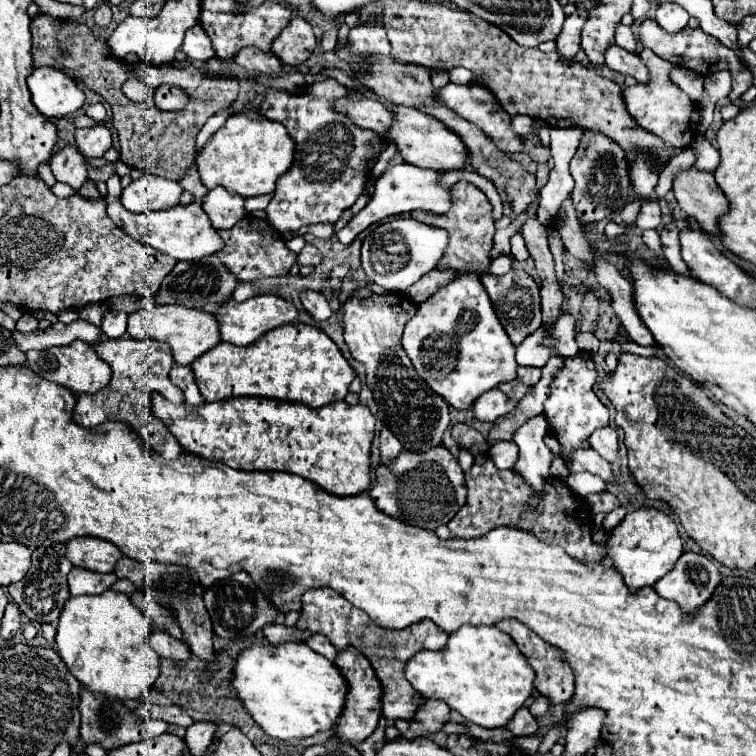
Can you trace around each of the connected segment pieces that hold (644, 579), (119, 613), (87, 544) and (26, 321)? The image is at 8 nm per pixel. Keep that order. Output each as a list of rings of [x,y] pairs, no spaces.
[[[636,509],[610,531],[610,539],[606,541],[606,553],[618,573],[624,577],[626,587],[636,593],[642,587],[652,587],[676,565],[678,557],[682,555],[682,539],[678,535],[676,523],[662,511]]]
[[[104,591],[100,595],[82,595],[70,597],[62,609],[58,633],[56,633],[56,647],[60,657],[64,659],[70,673],[92,693],[100,693],[112,699],[140,699],[154,687],[160,675],[160,655],[150,647],[148,635],[152,631],[152,623],[142,615],[142,611],[132,605],[130,597],[124,593]]]
[[[76,537],[66,543],[66,557],[74,567],[108,573],[114,571],[114,565],[122,557],[122,553],[120,549],[116,549],[116,545],[104,539]]]
[[[24,313],[18,321],[16,321],[16,329],[20,329],[20,331],[36,331],[38,329],[38,319],[34,317],[34,315],[30,315],[30,313]]]

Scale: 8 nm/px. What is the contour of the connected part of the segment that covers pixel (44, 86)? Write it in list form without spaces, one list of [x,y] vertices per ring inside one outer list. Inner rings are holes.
[[[38,67],[28,77],[28,89],[36,109],[44,117],[68,117],[76,113],[86,97],[72,77],[52,67]]]

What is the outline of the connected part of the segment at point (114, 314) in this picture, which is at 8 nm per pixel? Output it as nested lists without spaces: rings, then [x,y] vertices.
[[[108,309],[102,317],[102,325],[100,325],[100,331],[108,337],[108,339],[120,339],[124,337],[126,333],[126,321],[128,321],[128,315],[124,311],[114,311],[114,309]]]

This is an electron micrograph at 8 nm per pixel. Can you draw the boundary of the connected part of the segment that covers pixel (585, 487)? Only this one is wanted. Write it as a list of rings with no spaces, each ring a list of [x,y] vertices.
[[[574,473],[566,479],[568,487],[578,495],[578,497],[586,497],[590,493],[600,493],[606,489],[606,483],[602,477],[590,475],[590,473]]]

